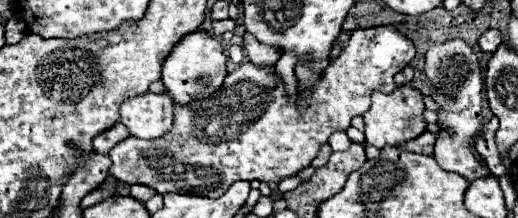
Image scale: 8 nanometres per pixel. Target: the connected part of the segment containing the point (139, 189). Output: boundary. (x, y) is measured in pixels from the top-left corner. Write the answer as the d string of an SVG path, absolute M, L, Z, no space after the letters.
M134 184L134 186L130 186L130 196L136 198L136 200L140 200L140 202L146 202L146 200L152 198L154 194L156 194L154 188L148 188L148 186L142 186L142 184Z

